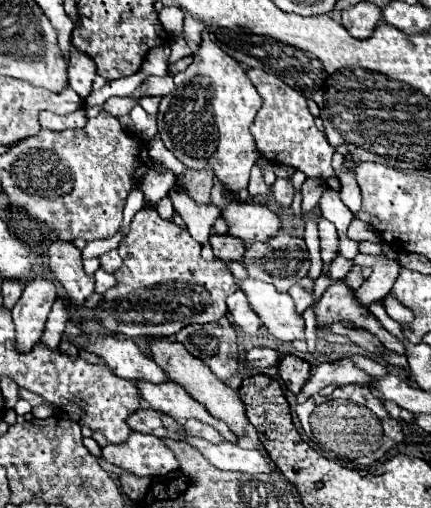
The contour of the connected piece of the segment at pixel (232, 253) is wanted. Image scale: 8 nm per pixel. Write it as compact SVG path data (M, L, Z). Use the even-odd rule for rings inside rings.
M212 233L210 243L212 243L212 249L214 249L214 255L222 261L240 261L240 257L246 249L246 245L240 239L230 237L228 233L226 235Z

